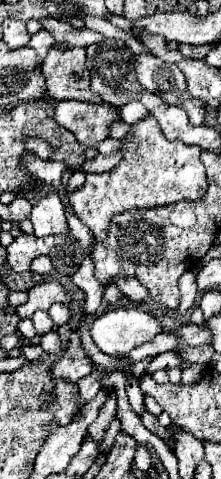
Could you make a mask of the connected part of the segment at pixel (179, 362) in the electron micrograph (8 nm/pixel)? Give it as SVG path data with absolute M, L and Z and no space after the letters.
M166 352L166 354L160 354L160 356L156 356L148 366L146 366L146 374L152 374L152 372L156 372L158 368L164 368L164 370L168 370L168 368L182 368L184 366L184 360L178 356L178 352Z

